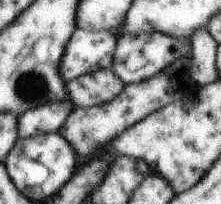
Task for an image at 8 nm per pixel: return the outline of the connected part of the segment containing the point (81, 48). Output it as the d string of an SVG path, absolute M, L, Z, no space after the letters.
M75 29L59 71L68 83L85 74L99 70L113 70L113 58L119 32L112 30L89 31Z

